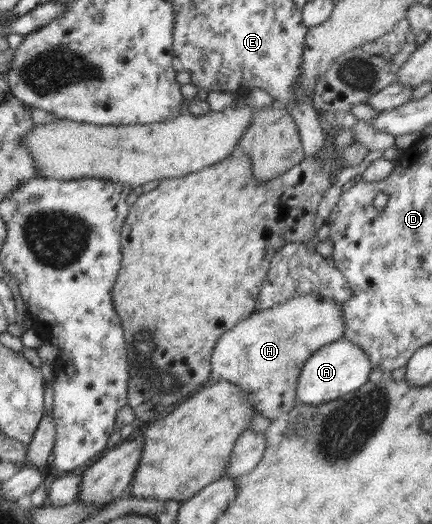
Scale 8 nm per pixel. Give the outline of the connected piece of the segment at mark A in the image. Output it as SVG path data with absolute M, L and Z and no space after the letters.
M342 338L321 349L310 356L302 367L297 382L297 397L300 402L307 405L320 405L336 400L343 394L358 390L369 380L372 371L371 361L358 346Z

